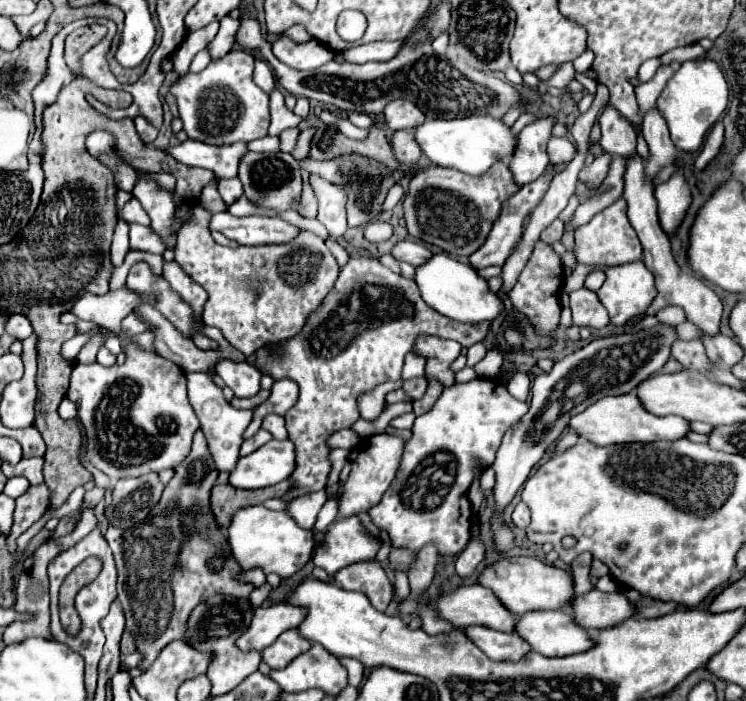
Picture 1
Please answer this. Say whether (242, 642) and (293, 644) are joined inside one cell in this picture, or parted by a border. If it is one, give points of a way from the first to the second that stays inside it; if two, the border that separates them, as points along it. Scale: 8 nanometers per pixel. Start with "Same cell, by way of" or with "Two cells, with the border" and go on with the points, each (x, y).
Two cells, with the border (261, 652), (263, 651), (263, 649), (269, 647), (269, 645), (272, 645), (285, 631), (297, 628)

